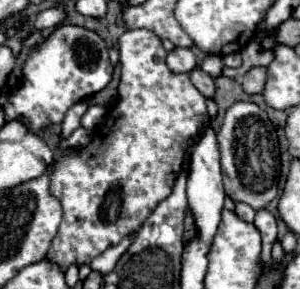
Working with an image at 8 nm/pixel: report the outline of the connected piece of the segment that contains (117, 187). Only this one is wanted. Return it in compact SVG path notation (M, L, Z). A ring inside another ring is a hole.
M127 29L119 37L119 99L107 109L107 121L89 145L65 149L51 171L49 193L61 201L63 221L47 259L61 271L69 265L89 265L109 245L135 235L153 207L173 191L183 153L191 147L199 131L197 119L207 115L207 107L187 73L169 71L165 55L153 31Z

